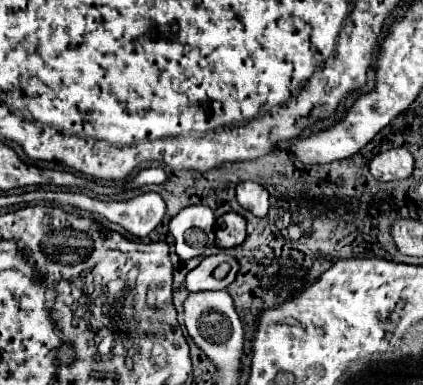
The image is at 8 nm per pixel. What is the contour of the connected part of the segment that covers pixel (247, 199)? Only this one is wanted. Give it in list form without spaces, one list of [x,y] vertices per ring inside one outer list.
[[[241,182],[237,186],[237,202],[259,218],[269,212],[269,192],[257,182]]]

